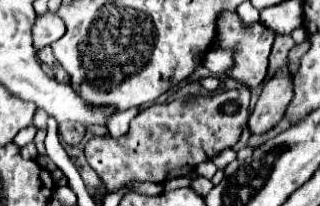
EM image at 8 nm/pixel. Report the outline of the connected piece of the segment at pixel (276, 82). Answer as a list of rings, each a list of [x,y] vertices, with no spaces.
[[[277,71],[269,81],[263,85],[263,93],[249,117],[251,133],[263,133],[275,127],[289,107],[293,99],[293,81],[289,71]]]

